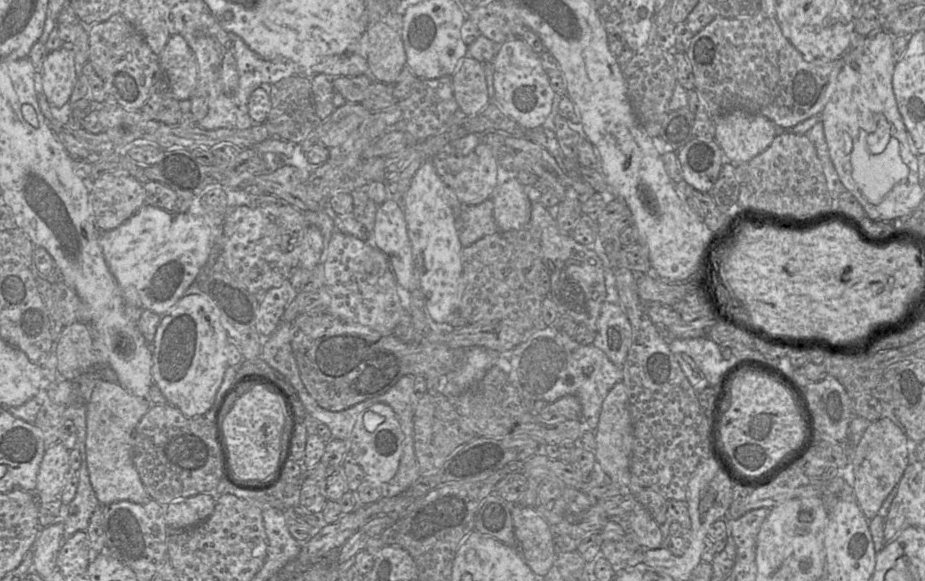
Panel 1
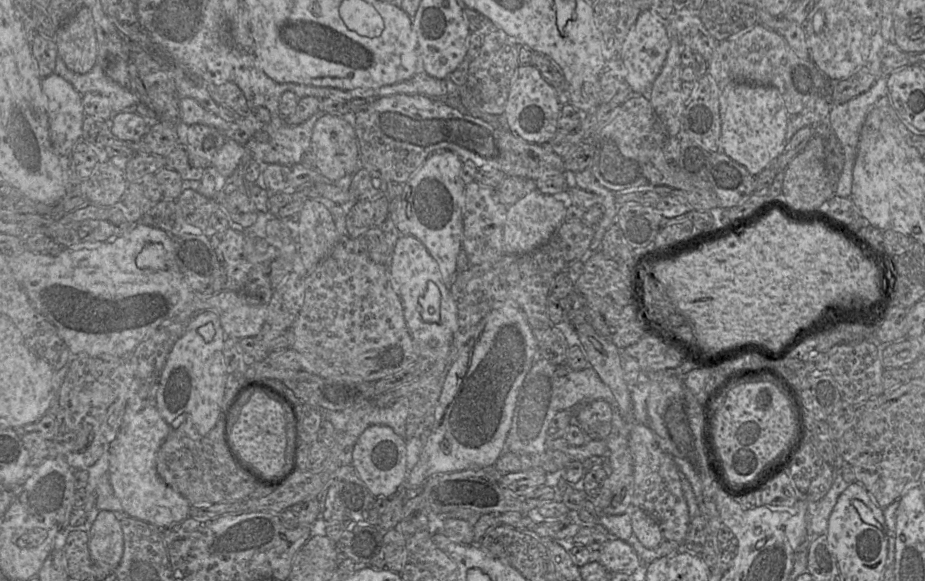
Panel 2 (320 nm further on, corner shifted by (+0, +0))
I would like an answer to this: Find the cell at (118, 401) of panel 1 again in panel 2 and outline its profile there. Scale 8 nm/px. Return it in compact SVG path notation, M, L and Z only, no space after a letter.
M151 405L125 421L108 450L109 481L124 514L160 529L171 528L190 516L189 501L168 486L156 469L157 452L171 431L156 406Z

